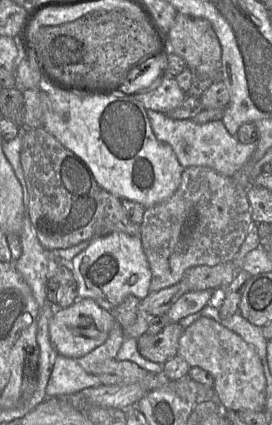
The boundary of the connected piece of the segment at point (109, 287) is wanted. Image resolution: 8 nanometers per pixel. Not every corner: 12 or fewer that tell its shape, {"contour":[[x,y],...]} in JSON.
{"contour":[[113,232],[72,259],[78,299],[112,311],[150,293],[141,238]]}

